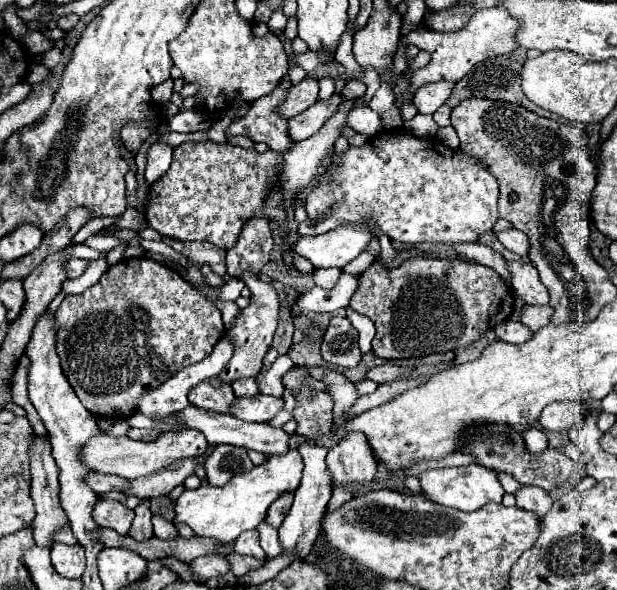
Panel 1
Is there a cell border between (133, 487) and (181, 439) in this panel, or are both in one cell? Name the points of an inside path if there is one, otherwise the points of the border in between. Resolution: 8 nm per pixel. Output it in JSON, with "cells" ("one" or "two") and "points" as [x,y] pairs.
{"cells":"two","points":[[127,481],[135,480],[142,476],[149,476],[173,464],[176,460],[203,455]]}

